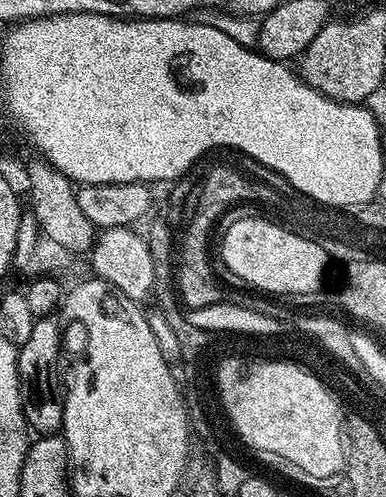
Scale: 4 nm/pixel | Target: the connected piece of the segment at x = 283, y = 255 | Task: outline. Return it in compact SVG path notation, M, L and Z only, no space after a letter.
M269 219L233 220L230 231L226 231L226 235L219 238L218 244L225 267L238 280L245 281L240 283L264 295L293 293L294 296L300 297L303 293L312 293L323 283L324 268L330 265L328 253L318 243L283 230Z

